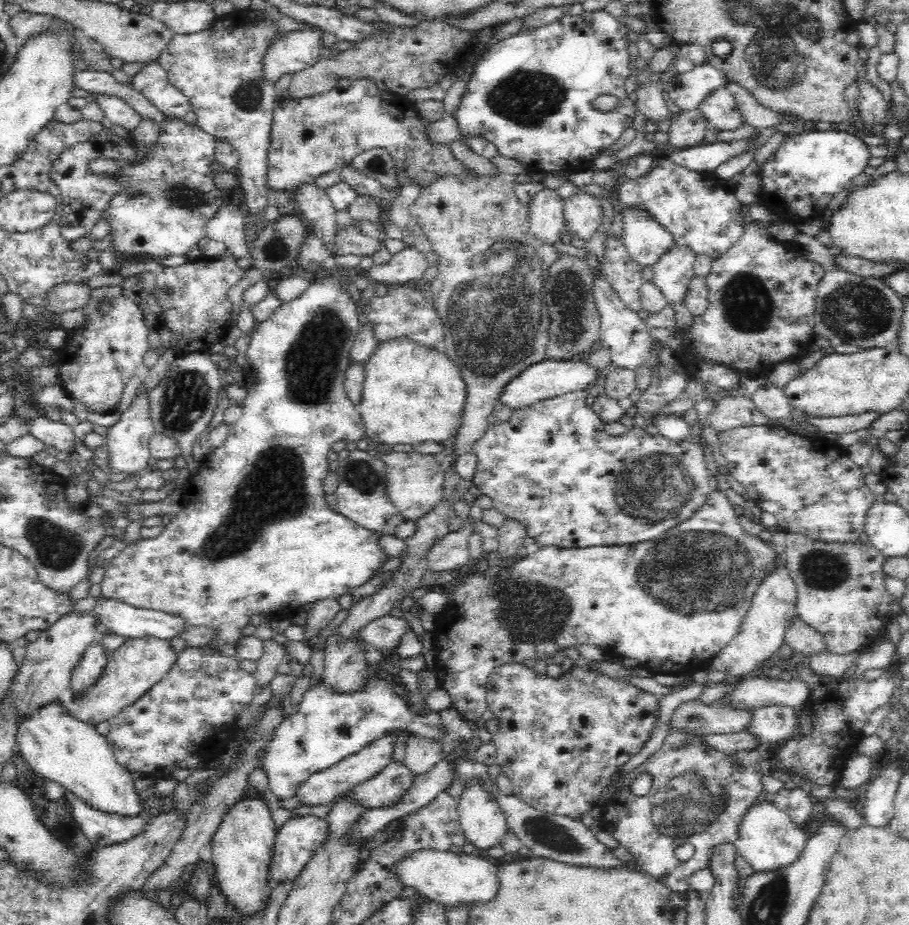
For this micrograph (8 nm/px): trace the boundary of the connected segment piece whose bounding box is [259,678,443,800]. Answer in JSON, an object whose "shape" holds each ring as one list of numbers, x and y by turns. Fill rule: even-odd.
{"shape":[[385,679,370,681,369,689,360,694,335,694,324,683,318,682,304,693,298,711,286,716,274,730,259,766,267,775,271,792,286,800,311,774,334,766,344,757,368,746,372,740,382,738,395,729,440,741,443,737,443,720,435,711,423,717,412,712,406,699,398,696]]}

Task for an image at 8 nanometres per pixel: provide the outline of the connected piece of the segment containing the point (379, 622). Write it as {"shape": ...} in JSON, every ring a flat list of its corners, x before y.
{"shape":[[387,616,372,620,362,628,362,640,366,644,372,644,375,649,396,648,400,643,400,638,406,632,413,632,413,628,404,620,402,616]]}

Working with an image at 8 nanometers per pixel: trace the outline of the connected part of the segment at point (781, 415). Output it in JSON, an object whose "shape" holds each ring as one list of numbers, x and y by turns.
{"shape":[[769,382,756,390,752,401,761,414,769,418,770,422,787,421,792,408,785,393]]}

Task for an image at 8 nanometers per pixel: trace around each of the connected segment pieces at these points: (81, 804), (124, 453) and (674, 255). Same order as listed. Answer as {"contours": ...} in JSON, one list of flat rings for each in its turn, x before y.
{"contours":[[[67,793,68,802,72,805,72,816,80,830,92,843,94,854,98,849,106,846,127,842,140,834,151,818,144,818,141,814,124,816,117,812,96,810,85,800,75,794]],[[140,386,135,394,131,405,125,410,119,421,108,428,105,436,105,446,109,455,107,456,107,466,112,472,120,474,136,474,148,466,151,454,149,449,149,440,155,430,153,422,150,420,150,407,148,407,147,388]],[[675,245,651,266,652,281,662,291,668,305,684,302,688,285,695,276,695,256,692,249]]]}

